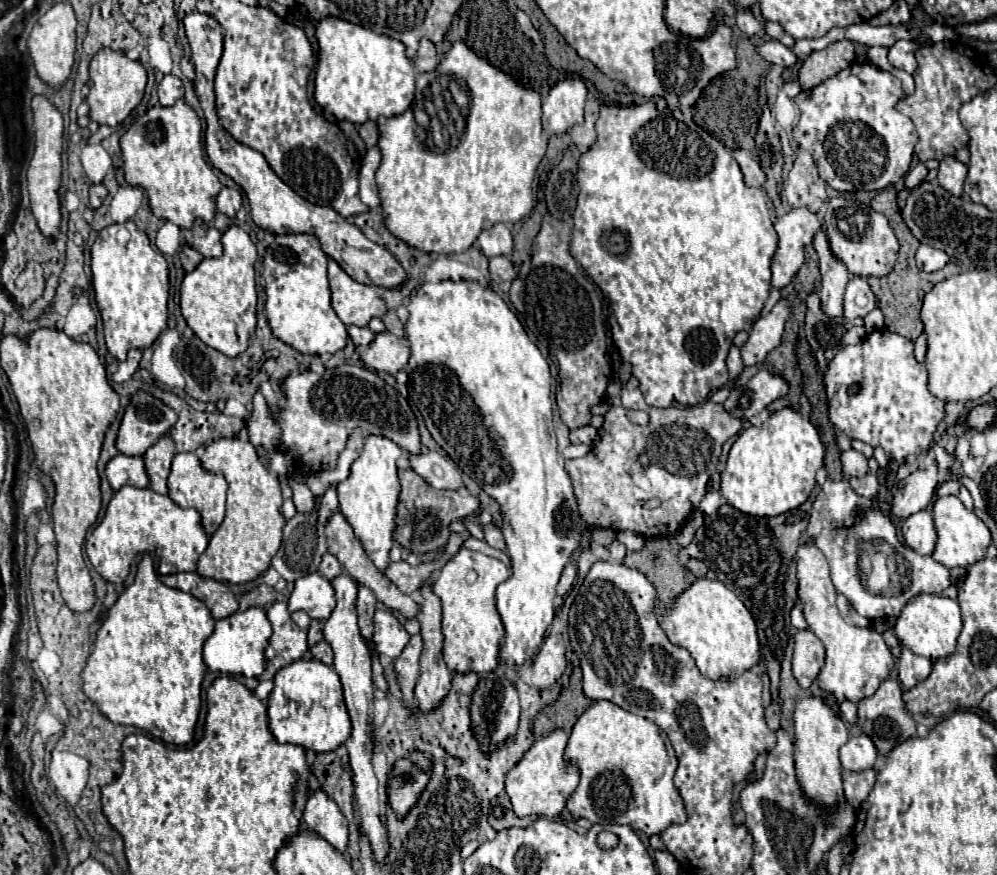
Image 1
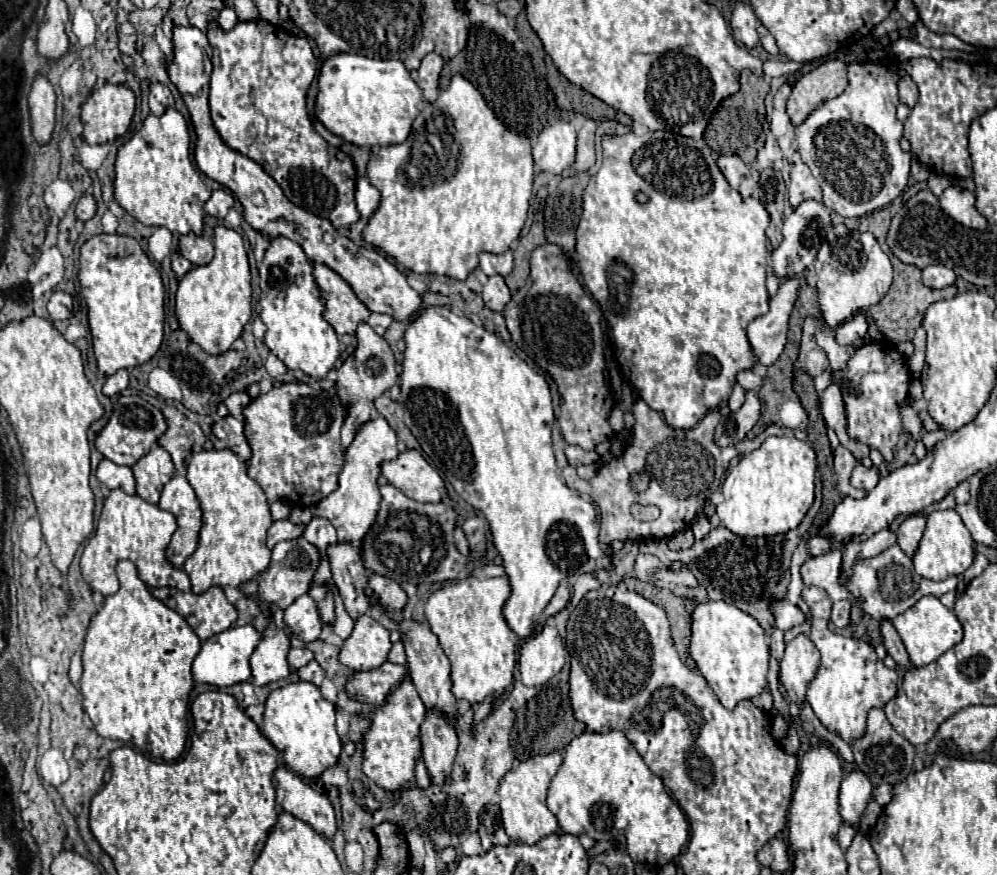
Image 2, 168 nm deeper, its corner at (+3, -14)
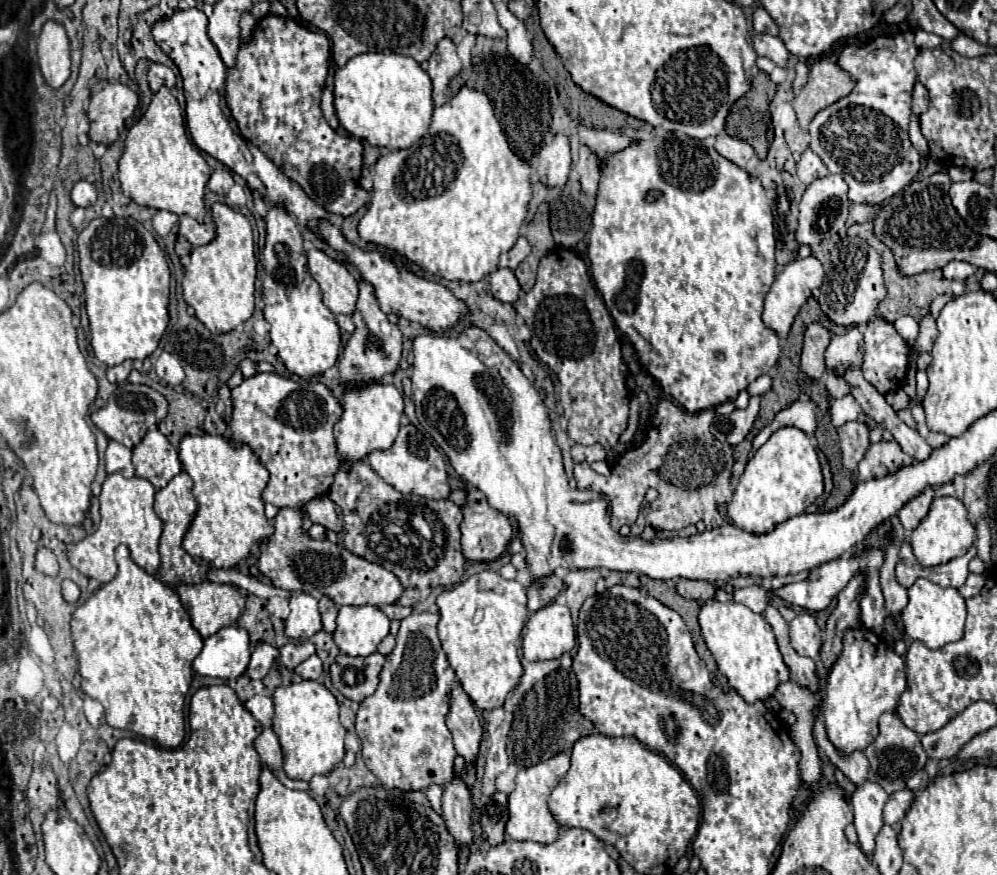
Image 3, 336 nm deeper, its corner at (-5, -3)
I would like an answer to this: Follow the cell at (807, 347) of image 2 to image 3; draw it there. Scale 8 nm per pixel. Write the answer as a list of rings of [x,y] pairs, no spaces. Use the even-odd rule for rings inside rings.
[[[819,322],[809,324],[805,332],[805,344],[801,354],[801,370],[811,378],[821,378],[825,374],[825,350],[829,346],[831,332]]]

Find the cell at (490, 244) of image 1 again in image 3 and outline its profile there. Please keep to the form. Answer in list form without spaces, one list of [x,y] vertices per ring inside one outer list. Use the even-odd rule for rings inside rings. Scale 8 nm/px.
[[[521,236],[509,252],[503,252],[503,254],[501,254],[499,266],[501,266],[501,268],[511,268],[511,270],[515,270],[515,268],[527,258],[529,252],[531,252],[531,246],[527,244],[527,238]]]

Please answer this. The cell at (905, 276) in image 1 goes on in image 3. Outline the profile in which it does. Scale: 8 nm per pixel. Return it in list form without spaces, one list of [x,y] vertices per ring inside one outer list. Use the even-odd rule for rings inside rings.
[[[867,220],[863,224],[853,224],[847,230],[847,236],[861,236],[865,242],[869,242],[873,248],[877,248],[883,256],[883,272],[885,272],[885,286],[887,286],[887,298],[879,304],[879,314],[881,318],[893,322],[899,316],[913,316],[917,322],[929,314],[929,304],[935,296],[941,294],[951,294],[951,296],[961,296],[965,292],[965,282],[957,282],[957,280],[945,280],[941,270],[933,270],[933,272],[921,272],[917,276],[905,276],[899,272],[897,262],[893,258],[893,250],[889,246],[885,246],[881,240],[877,240],[875,232],[873,232],[873,220]]]

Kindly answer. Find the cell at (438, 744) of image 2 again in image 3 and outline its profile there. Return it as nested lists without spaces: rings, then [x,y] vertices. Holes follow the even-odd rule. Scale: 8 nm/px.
[[[455,774],[443,786],[443,820],[455,836],[457,846],[471,842],[471,796],[465,782]]]

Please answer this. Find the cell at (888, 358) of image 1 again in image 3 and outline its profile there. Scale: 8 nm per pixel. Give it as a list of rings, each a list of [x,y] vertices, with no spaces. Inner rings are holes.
[[[875,318],[865,326],[865,356],[863,356],[863,376],[879,390],[879,392],[891,392],[893,388],[899,388],[909,366],[909,344],[897,334],[893,324],[885,322],[883,318]]]

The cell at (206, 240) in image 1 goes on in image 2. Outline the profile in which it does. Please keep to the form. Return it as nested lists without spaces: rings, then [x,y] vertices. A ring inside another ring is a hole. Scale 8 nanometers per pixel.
[[[189,233],[179,237],[179,253],[193,265],[205,265],[213,259],[213,243],[211,239]]]

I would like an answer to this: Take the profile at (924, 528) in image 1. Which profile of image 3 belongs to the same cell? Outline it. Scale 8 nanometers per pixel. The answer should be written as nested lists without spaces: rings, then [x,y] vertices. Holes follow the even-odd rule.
[[[925,490],[923,494],[919,494],[917,498],[913,498],[911,502],[907,502],[901,512],[899,512],[899,522],[903,524],[903,528],[907,532],[913,532],[913,528],[917,528],[917,524],[927,516],[931,502],[933,502],[933,490]]]

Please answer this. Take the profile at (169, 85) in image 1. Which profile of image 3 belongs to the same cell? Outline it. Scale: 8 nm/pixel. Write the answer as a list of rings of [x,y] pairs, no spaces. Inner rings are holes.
[[[151,64],[149,72],[147,72],[147,80],[149,80],[149,86],[153,92],[157,92],[161,86],[167,86],[167,88],[173,88],[175,86],[175,72],[169,68],[169,66],[163,66],[163,64]]]

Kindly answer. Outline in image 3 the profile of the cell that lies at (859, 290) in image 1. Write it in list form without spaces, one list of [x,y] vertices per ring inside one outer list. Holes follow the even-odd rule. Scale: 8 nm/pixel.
[[[853,326],[845,334],[835,334],[831,344],[825,352],[825,362],[829,368],[835,370],[837,376],[843,376],[845,366],[863,362],[863,332],[861,328]]]

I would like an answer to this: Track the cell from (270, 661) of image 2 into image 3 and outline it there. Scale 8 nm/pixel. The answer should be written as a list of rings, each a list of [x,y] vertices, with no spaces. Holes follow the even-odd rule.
[[[271,644],[255,646],[255,650],[251,654],[249,668],[247,668],[247,676],[253,678],[253,680],[265,678],[277,658],[279,658],[279,648],[277,646],[271,646]]]

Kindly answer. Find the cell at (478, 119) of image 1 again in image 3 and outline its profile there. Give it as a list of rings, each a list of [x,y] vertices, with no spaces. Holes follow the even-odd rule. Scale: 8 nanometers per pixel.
[[[465,84],[465,86],[461,86],[461,90],[449,102],[445,102],[443,106],[435,108],[431,126],[429,126],[427,134],[419,142],[415,142],[411,148],[405,148],[405,150],[391,150],[389,154],[385,154],[385,156],[381,156],[377,160],[377,164],[373,168],[375,188],[373,188],[373,196],[371,196],[369,208],[367,208],[365,216],[359,220],[359,236],[363,240],[367,240],[367,242],[381,244],[381,246],[387,246],[391,250],[397,250],[407,260],[419,264],[423,270],[427,270],[427,272],[431,272],[435,276],[441,276],[445,280],[479,282],[479,280],[483,280],[487,274],[491,274],[497,268],[499,254],[507,252],[509,248],[513,248],[513,244],[519,238],[519,230],[521,230],[521,224],[525,222],[529,200],[531,200],[531,194],[533,194],[533,184],[529,182],[529,178],[531,178],[531,164],[525,162],[523,158],[519,158],[511,150],[511,146],[507,142],[507,136],[505,136],[499,120],[495,118],[495,112],[493,112],[493,106],[491,106],[489,98],[481,90],[475,90],[475,88]]]

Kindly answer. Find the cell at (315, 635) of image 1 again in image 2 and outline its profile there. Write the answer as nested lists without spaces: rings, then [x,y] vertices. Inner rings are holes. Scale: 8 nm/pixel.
[[[291,649],[287,653],[287,663],[291,669],[301,669],[309,661],[313,661],[313,653],[309,649]]]

